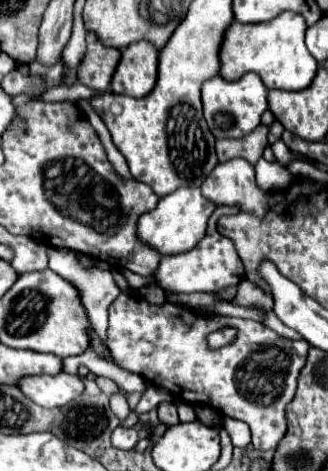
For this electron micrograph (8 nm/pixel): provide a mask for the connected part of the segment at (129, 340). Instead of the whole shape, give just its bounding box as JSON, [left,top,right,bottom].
[108,293,308,451]

